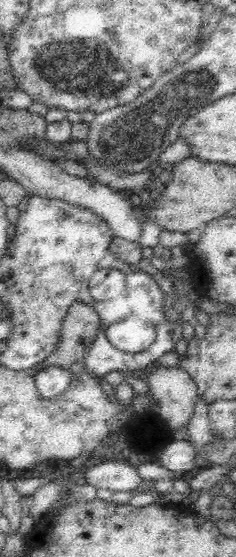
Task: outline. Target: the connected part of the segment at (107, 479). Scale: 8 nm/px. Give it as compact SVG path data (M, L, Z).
M123 460L96 464L87 468L85 475L88 484L96 489L109 490L113 494L134 491L145 482L138 470Z

